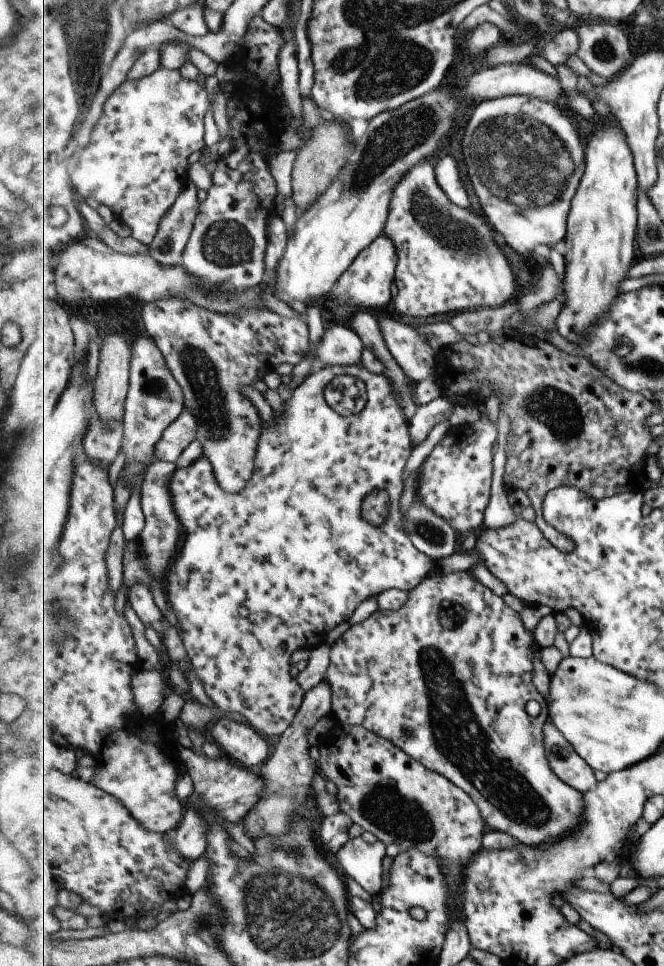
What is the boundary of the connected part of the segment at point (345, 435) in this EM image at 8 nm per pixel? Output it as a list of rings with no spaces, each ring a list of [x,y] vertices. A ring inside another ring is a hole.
[[[362,364],[313,369],[295,388],[291,398],[285,402],[285,406],[285,413],[273,412],[274,426],[265,423],[256,454],[256,472],[243,492],[229,494],[222,489],[217,481],[212,462],[204,454],[188,467],[178,468],[170,484],[177,514],[181,519],[182,527],[185,528],[185,536],[182,537],[182,547],[179,549],[178,556],[174,558],[170,566],[165,591],[183,632],[185,648],[191,657],[193,668],[201,677],[205,690],[215,705],[225,715],[240,718],[251,724],[265,738],[283,735],[292,726],[304,704],[307,692],[300,685],[300,681],[289,674],[289,668],[291,668],[289,660],[293,652],[301,649],[312,651],[325,644],[328,634],[342,622],[349,621],[362,602],[391,589],[412,591],[429,576],[429,572],[435,566],[440,565],[411,542],[401,522],[403,518],[401,496],[405,488],[404,472],[415,446],[410,437],[410,423],[407,422],[404,410],[396,398],[392,382],[385,375],[378,375],[367,370]],[[378,490],[386,490],[390,503],[388,509],[390,516],[379,526],[371,524],[363,516],[365,498]]]

